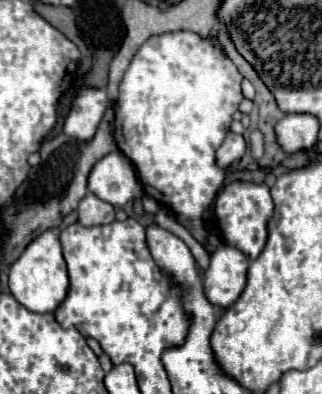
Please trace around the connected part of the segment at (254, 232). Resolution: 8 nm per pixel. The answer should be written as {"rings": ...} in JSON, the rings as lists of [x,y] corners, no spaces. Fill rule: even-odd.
{"rings":[[[232,181],[216,197],[214,211],[216,211],[218,225],[224,233],[226,243],[240,249],[242,253],[246,253],[246,257],[256,259],[266,245],[268,219],[274,213],[274,203],[272,203],[268,185],[266,183],[250,183],[250,181]]]}

